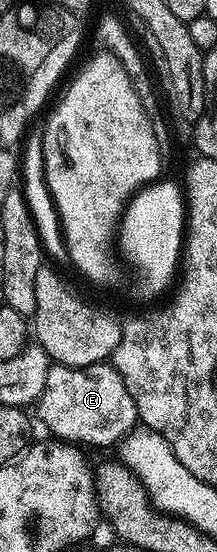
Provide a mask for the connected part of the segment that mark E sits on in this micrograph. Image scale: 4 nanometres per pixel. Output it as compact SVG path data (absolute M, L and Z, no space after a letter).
M99 362L96 366L60 366L53 364L45 388L37 403L39 418L47 425L48 435L68 444L84 442L87 446L111 446L136 429L137 404L125 388L125 380L114 365Z

